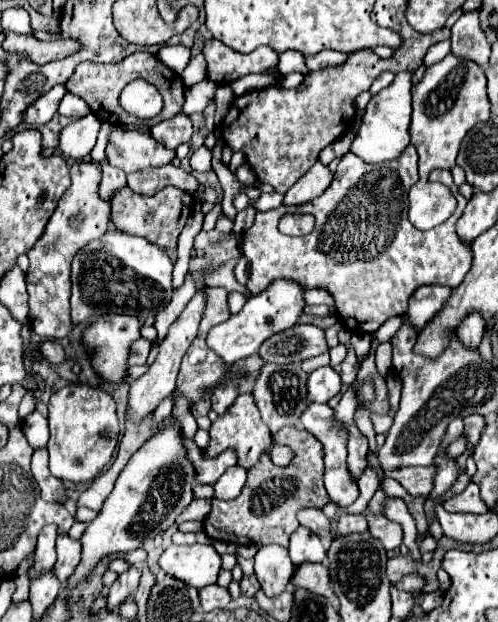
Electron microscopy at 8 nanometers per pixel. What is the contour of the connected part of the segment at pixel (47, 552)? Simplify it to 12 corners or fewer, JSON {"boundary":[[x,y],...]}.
{"boundary":[[57,526],[41,530],[35,548],[35,564],[29,572],[35,578],[55,564]]}

